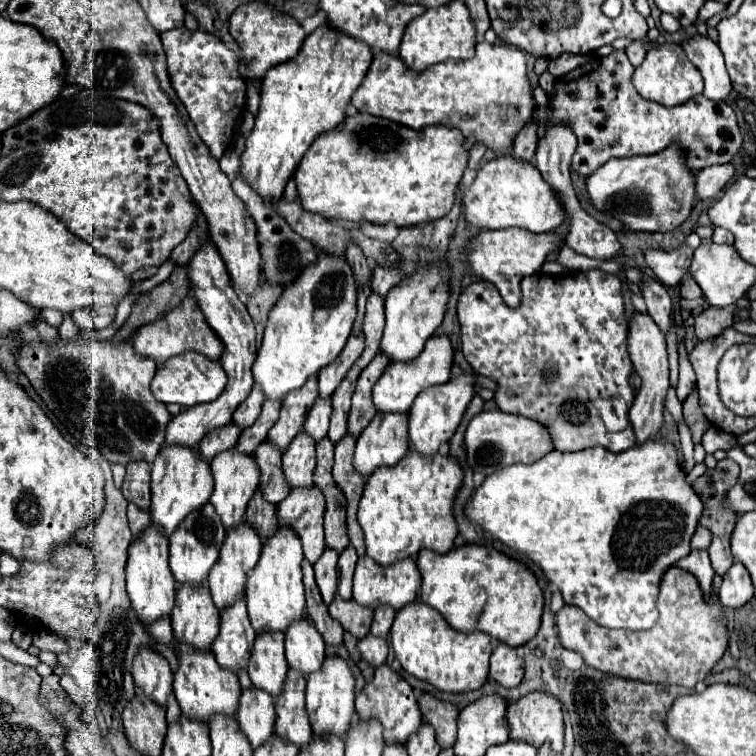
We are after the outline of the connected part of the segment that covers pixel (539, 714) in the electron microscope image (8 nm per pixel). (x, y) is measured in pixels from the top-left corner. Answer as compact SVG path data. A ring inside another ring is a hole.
M532 691L508 707L510 739L522 739L540 747L550 741L552 751L564 747L564 717L560 701L544 691Z

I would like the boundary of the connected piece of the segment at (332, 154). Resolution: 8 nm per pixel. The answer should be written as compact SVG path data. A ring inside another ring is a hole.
M358 113L346 117L334 133L322 133L314 145L302 157L294 177L302 207L312 213L320 213L326 219L344 221L370 221L388 223L394 221L398 227L422 225L444 217L456 199L456 187L468 165L468 151L464 149L464 137L452 125L428 125L426 129L414 131L394 121L370 117Z

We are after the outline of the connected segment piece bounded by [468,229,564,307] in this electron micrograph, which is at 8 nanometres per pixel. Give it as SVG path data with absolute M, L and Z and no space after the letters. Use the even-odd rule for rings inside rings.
M498 229L498 231L482 231L476 239L470 243L468 259L474 273L490 283L494 283L504 297L504 301L512 307L520 303L520 291L518 291L518 279L524 275L534 275L542 269L546 255L554 249L560 249L564 245L564 237L556 233L542 233L534 235L524 229Z

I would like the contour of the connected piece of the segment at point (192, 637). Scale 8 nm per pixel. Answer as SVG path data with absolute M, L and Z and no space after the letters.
M178 585L176 603L170 613L176 643L190 643L194 647L208 649L218 635L220 613L210 601L210 589L190 589L190 585Z

